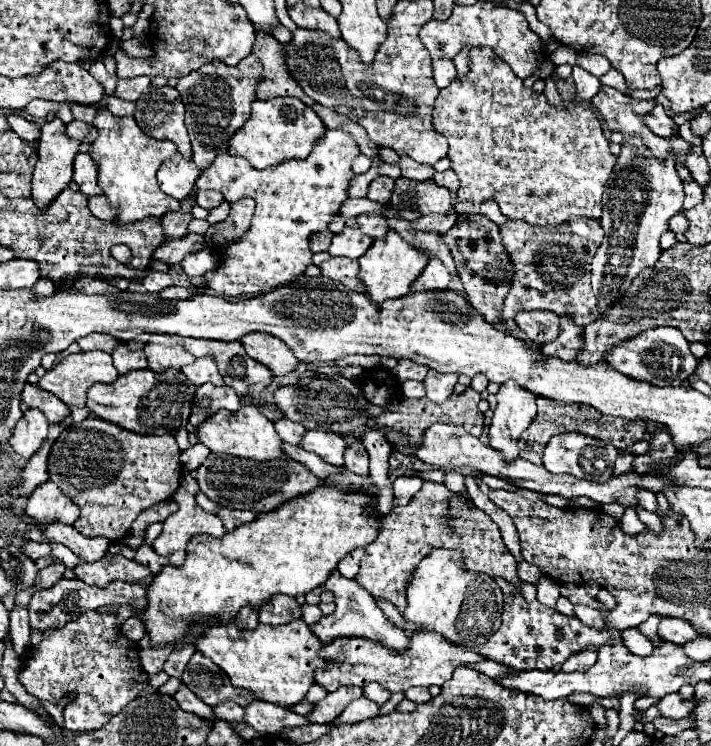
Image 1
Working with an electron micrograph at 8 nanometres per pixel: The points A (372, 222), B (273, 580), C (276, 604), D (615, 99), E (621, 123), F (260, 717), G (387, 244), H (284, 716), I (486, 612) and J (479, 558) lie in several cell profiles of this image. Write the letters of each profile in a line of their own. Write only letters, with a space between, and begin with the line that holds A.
A
B
C
D E
F H
G
I
J

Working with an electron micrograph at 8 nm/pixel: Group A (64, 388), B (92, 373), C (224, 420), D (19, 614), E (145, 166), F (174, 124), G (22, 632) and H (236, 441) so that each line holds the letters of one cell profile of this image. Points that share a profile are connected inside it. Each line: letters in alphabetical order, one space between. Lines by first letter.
A B
C H
D G
E
F

